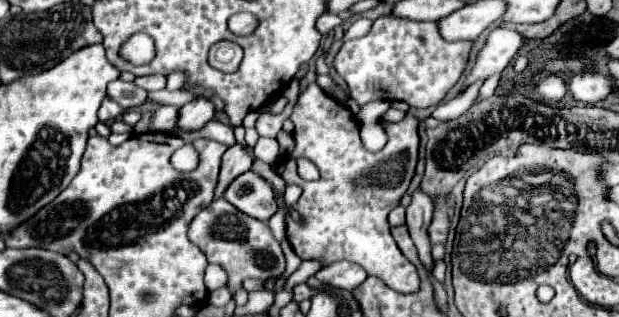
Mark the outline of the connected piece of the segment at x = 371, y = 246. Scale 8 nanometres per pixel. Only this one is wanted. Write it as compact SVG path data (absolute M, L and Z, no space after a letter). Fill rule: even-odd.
M311 83L299 95L291 121L295 125L295 149L283 161L285 169L281 171L281 179L285 185L299 185L303 193L295 207L287 207L279 193L275 193L275 201L281 209L287 211L287 241L291 243L293 251L301 259L317 259L327 263L345 259L357 263L369 275L385 281L385 285L391 289L401 293L415 293L419 289L417 269L403 257L397 243L393 241L387 215L401 203L401 197L407 193L413 179L419 155L419 119L411 113L407 113L397 123L379 119L377 123L385 125L389 141L381 151L371 153L363 147L359 137L359 123L355 121L353 113L337 99L331 99L317 83ZM299 157L311 159L311 163L315 163L321 173L317 181L305 181L299 177ZM291 211L301 213L305 223L299 225L291 221Z

